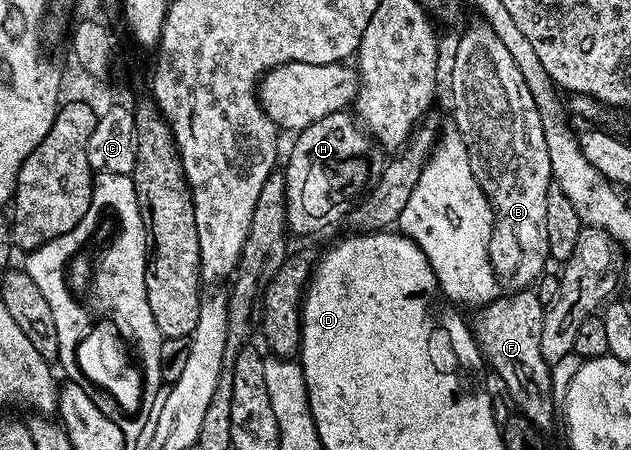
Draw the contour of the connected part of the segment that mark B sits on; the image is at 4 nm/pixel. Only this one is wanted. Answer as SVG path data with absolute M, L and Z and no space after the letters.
M474 19L474 22L463 31L462 38L459 39L458 46L454 49L454 66L450 69L450 93L454 96L454 117L452 117L452 121L462 133L464 143L468 147L468 159L472 163L472 175L476 179L476 183L480 183L484 195L490 200L491 207L494 208L494 230L490 240L490 265L494 269L494 275L505 288L507 285L507 290L529 290L538 278L547 272L546 263L548 264L551 260L548 249L547 224L545 222L547 216L545 196L548 195L548 187L552 182L548 143L546 142L546 132L542 126L542 116L532 99L532 91L528 91L528 83L524 83L524 75L520 75L520 71L516 67L516 59L512 59L512 55L508 55L508 47L504 47L504 43L500 43L500 35L496 35L496 31L492 31L488 22Z

